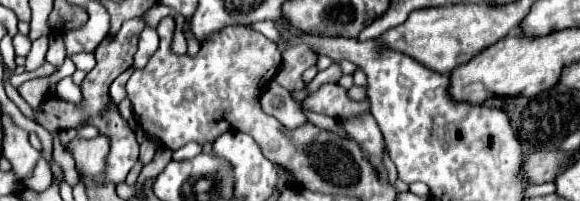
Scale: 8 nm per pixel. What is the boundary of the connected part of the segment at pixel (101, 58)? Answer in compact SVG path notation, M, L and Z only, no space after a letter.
M138 17L130 19L130 21L122 23L120 31L114 37L106 37L96 47L96 67L80 83L82 101L78 105L74 105L70 101L64 101L58 95L50 95L34 109L34 123L48 129L48 133L78 129L82 125L94 125L100 131L100 135L106 135L110 139L110 151L106 155L104 173L100 177L96 177L98 183L114 183L114 185L122 183L126 179L126 175L130 173L130 169L138 161L138 141L134 137L134 131L128 127L128 121L112 105L110 95L108 95L108 87L120 73L124 73L128 67L132 67L132 57L136 53L138 37L140 37L142 29L144 29L142 19L138 19Z

